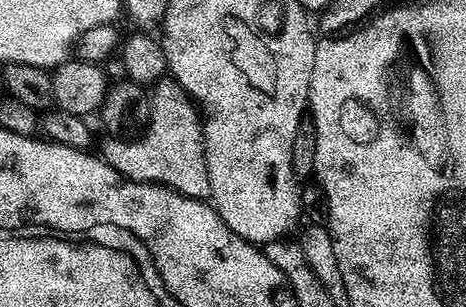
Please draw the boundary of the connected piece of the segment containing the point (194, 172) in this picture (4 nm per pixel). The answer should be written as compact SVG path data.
M164 77L154 84L152 93L149 95L149 110L147 112L147 122L142 128L141 133L134 137L107 137L103 143L103 151L101 150L102 159L113 169L117 169L117 173L121 173L124 179L132 179L138 183L158 183L161 187L171 187L177 193L181 193L185 197L193 197L194 199L201 199L204 201L210 200L211 190L209 189L209 169L205 161L205 141L203 140L203 120L201 118L200 108L197 106L194 99L188 91L183 88L176 79Z

